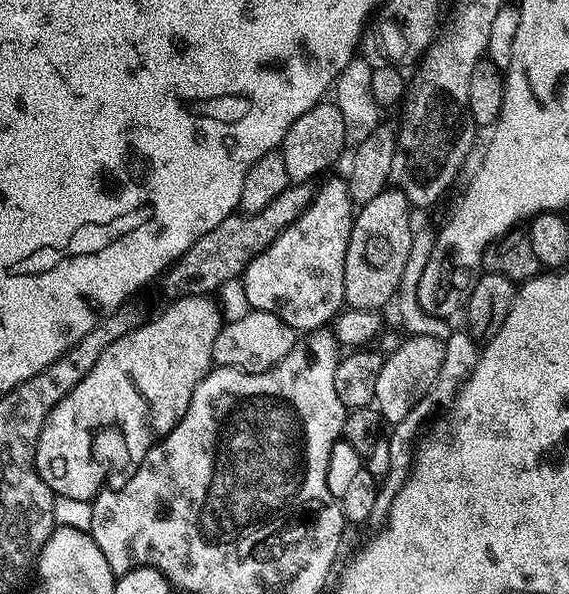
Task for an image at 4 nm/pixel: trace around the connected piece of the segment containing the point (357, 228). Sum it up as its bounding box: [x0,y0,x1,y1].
[344,190,414,310]

